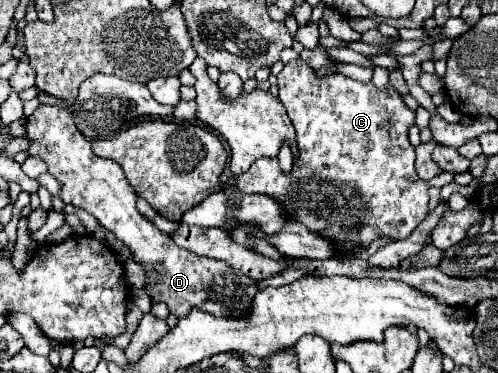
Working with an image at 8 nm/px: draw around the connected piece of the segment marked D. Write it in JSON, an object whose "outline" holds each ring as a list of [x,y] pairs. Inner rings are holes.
{"outline":[[[41,104],[27,118],[27,136],[33,140],[31,150],[43,156],[49,166],[49,174],[61,182],[61,200],[95,216],[101,226],[111,230],[117,240],[129,246],[137,262],[141,262],[147,270],[159,272],[159,280],[147,288],[153,302],[165,302],[171,314],[179,318],[183,318],[195,306],[215,316],[235,316],[247,312],[251,306],[251,296],[257,292],[255,280],[229,264],[223,264],[221,260],[179,248],[171,236],[163,234],[151,220],[141,216],[135,208],[135,190],[127,184],[119,164],[91,152],[91,144],[77,130],[67,108]]]}

